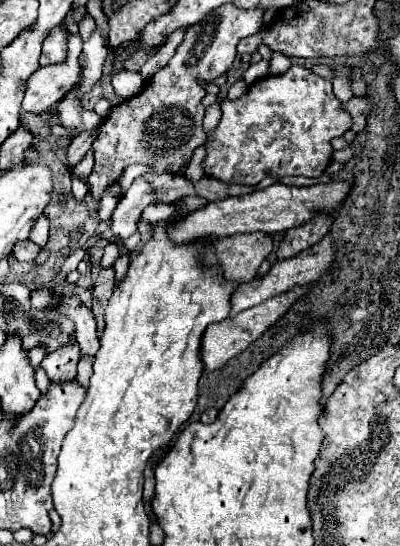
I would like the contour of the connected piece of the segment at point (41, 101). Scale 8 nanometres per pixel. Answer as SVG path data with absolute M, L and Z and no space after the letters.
M67 31L69 55L65 63L39 67L33 77L25 81L25 95L21 101L23 111L43 113L55 105L55 101L63 99L65 93L79 81L79 63L77 57L81 53L81 37Z

